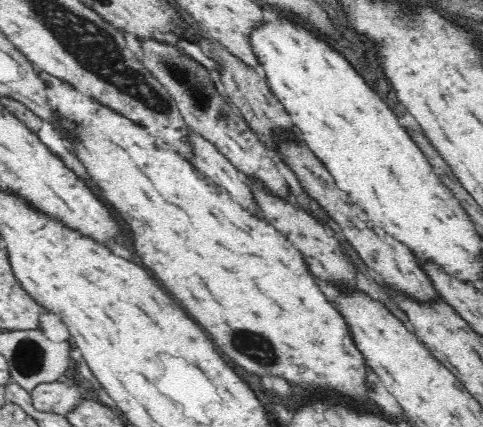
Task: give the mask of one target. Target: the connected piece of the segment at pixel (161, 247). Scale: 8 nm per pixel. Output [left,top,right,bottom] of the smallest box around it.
[38,70,368,402]

